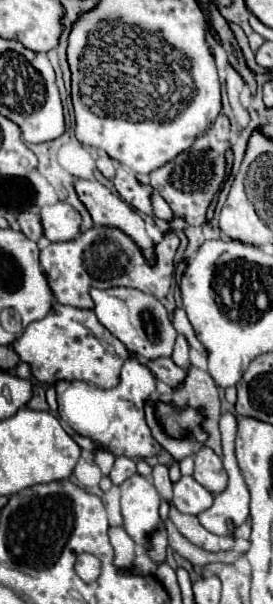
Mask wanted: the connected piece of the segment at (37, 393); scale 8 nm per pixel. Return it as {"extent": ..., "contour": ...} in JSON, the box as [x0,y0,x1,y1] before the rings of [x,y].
{"extent":[28,385,48,411],"contour":[[[36,385],[36,387],[34,387],[34,397],[30,399],[28,407],[30,407],[30,409],[36,409],[36,411],[46,411],[46,409],[48,409],[46,393],[44,393],[44,387],[42,387],[42,385]]]}

